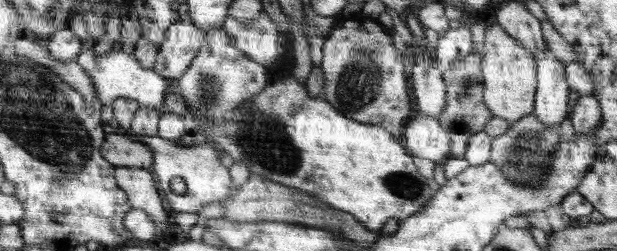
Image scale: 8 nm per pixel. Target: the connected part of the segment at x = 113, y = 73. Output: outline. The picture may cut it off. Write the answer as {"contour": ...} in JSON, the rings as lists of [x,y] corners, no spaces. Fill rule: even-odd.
{"contour":[[[88,49],[82,51],[77,57],[77,62],[85,75],[92,81],[92,86],[96,89],[97,100],[108,110],[111,103],[118,98],[130,98],[136,101],[140,108],[155,108],[163,111],[164,97],[168,91],[178,92],[177,79],[167,81],[154,69],[142,66],[133,54],[124,51],[110,50],[106,55],[94,55],[94,51]]]}

